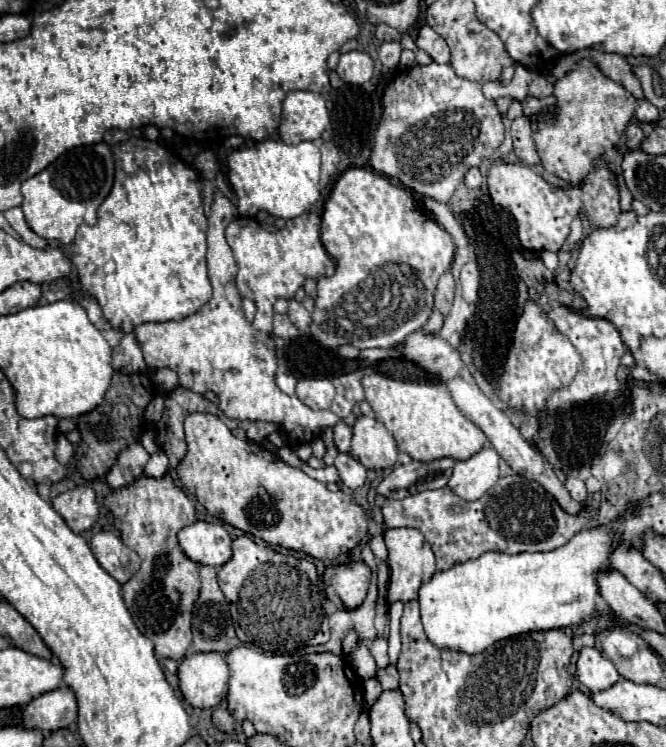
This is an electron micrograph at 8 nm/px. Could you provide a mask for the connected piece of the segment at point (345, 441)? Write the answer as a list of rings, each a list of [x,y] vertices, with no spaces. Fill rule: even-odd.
[[[340,420],[336,426],[334,426],[334,444],[340,452],[348,452],[350,450],[350,440],[352,440],[352,428]]]

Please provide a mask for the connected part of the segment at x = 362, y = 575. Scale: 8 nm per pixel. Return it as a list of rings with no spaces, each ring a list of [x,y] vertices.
[[[348,562],[328,568],[322,580],[346,608],[358,608],[368,594],[370,576],[372,572],[364,562]]]

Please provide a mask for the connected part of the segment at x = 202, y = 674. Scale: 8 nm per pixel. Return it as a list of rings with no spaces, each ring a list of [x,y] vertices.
[[[192,654],[178,666],[178,684],[184,700],[194,708],[214,708],[228,692],[228,664],[224,654]]]

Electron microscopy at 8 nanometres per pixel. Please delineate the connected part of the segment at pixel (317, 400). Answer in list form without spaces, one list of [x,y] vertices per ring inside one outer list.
[[[304,378],[296,386],[296,396],[312,410],[326,410],[334,400],[334,386],[326,378]]]

